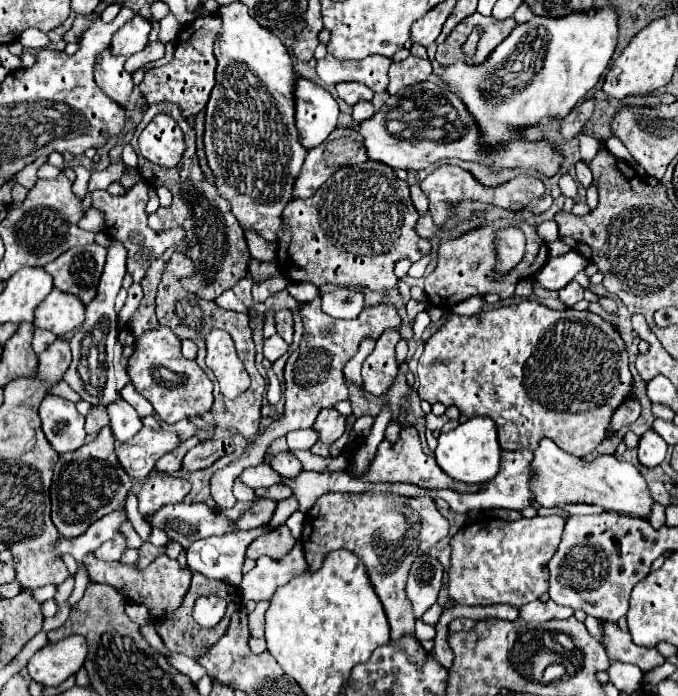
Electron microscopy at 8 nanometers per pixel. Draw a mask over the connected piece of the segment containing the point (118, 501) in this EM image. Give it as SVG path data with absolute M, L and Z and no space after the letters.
M105 426L93 442L81 446L75 452L59 456L59 462L53 468L55 474L51 484L51 514L63 538L81 536L93 522L125 504L132 479L129 474L125 474L125 470L121 470L113 442L115 438L111 426Z

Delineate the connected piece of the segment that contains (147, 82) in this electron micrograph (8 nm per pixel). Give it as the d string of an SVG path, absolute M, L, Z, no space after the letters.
M215 14L197 16L193 22L185 24L177 36L175 58L165 66L149 70L143 78L143 82L139 84L145 100L149 104L159 104L159 102L177 104L185 118L201 112L209 100L213 86L215 86L217 62L213 56L213 40L219 34L219 30L221 30L221 18L217 18Z

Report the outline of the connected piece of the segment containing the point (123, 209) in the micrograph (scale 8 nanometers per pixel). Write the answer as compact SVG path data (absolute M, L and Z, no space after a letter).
M137 182L123 196L111 196L107 190L95 190L93 192L93 208L101 210L105 214L105 232L111 238L121 240L125 244L125 248L129 250L129 254L127 254L127 272L133 276L133 280L137 284L143 280L145 272L149 270L149 266L151 266L151 262L155 258L159 258L165 250L177 246L177 242L185 238L183 228L173 228L173 230L165 230L165 232L153 232L147 226L145 206L147 206L147 182Z

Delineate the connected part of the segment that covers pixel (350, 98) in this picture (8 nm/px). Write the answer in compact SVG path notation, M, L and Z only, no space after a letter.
M341 82L335 86L337 94L341 100L345 100L349 106L355 106L359 100L371 100L373 98L373 90L367 88L365 84L357 84L357 82Z

